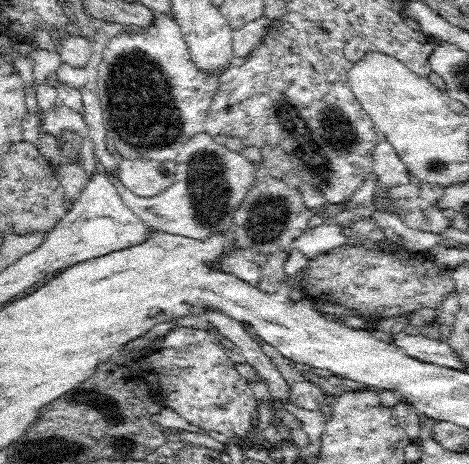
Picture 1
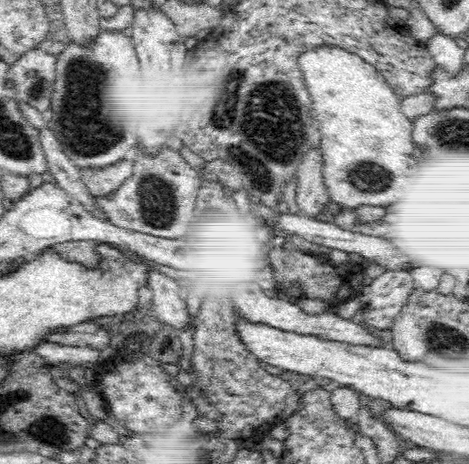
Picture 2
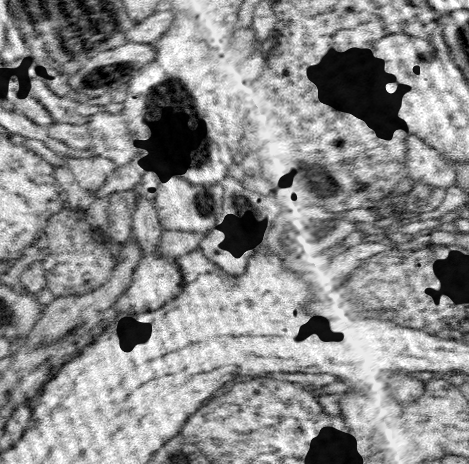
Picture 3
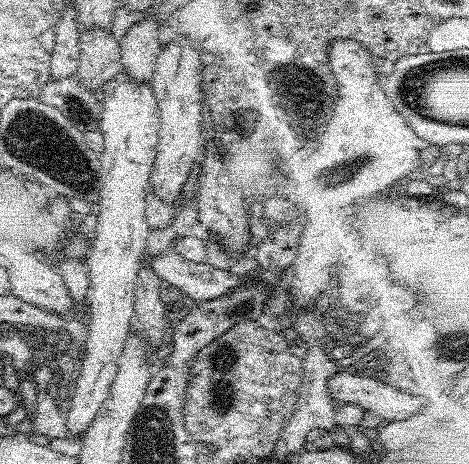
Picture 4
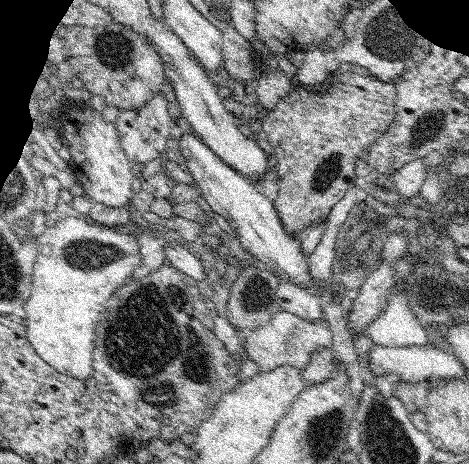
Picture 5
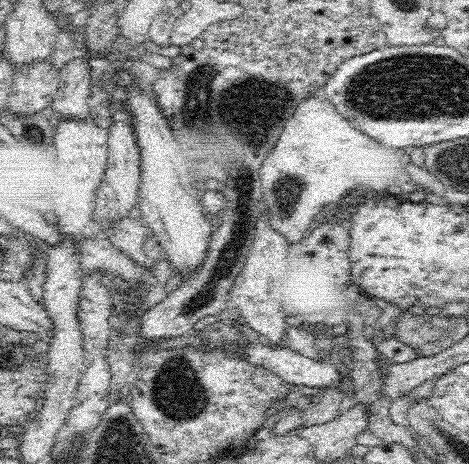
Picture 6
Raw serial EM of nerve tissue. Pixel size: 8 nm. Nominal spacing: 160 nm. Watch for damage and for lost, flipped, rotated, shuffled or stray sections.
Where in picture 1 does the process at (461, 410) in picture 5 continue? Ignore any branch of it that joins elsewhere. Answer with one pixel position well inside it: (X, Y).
(29, 198)

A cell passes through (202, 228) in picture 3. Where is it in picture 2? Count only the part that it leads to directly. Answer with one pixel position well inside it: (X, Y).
(101, 183)

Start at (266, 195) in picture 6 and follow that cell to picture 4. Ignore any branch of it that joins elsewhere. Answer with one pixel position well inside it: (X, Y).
(364, 132)

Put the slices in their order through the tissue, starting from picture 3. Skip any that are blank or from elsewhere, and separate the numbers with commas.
3, 1, 2, 5, 4, 6

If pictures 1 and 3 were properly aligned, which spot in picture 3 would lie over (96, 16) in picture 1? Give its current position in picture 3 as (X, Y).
(95, 77)

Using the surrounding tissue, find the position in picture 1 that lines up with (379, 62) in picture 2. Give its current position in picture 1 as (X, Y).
(405, 64)

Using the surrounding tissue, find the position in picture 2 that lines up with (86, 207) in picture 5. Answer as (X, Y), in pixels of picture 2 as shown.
(380, 216)

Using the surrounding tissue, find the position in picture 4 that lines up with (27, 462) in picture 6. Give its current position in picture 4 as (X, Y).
(44, 448)

